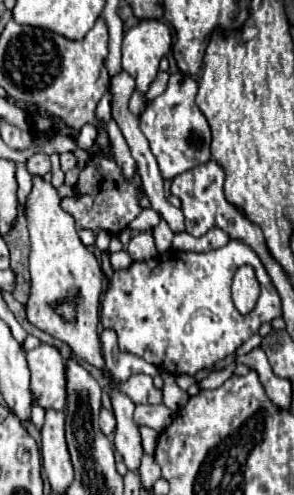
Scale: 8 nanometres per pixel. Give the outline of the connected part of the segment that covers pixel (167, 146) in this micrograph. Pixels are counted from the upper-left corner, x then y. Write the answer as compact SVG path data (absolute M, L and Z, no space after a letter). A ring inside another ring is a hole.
M181 71L171 73L165 93L153 99L139 115L139 127L149 141L151 153L159 163L163 179L173 179L175 175L189 171L201 163L207 163L211 159L211 129L205 115L195 105L195 95L197 95L197 81L193 77Z

